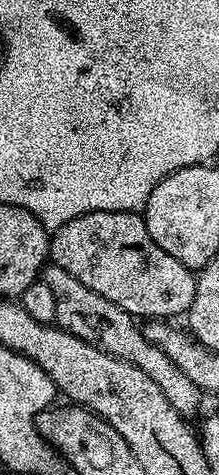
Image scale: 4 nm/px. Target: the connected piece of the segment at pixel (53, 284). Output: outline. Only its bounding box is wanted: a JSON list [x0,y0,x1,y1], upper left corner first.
[42,262,202,417]

